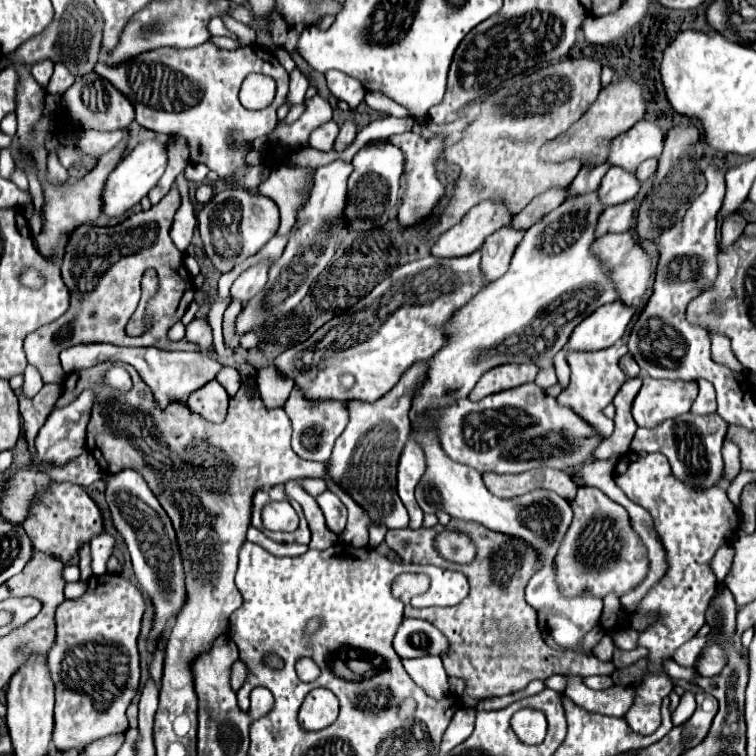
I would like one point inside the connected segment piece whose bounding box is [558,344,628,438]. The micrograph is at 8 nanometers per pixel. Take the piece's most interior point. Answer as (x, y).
(596, 376)

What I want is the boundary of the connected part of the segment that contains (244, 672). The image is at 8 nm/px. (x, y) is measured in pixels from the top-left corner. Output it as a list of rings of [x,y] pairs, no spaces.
[[[242,660],[234,662],[234,668],[232,668],[232,688],[234,688],[234,690],[242,688],[242,684],[244,684],[246,678],[248,678],[248,674],[250,674],[250,670],[248,670],[248,666],[246,666]]]

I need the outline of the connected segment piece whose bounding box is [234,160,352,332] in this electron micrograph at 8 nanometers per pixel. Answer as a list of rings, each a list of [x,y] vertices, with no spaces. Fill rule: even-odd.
[[[334,160],[328,166],[322,166],[314,174],[314,188],[306,202],[306,206],[298,212],[298,222],[292,228],[290,242],[280,256],[280,260],[270,268],[268,284],[262,292],[250,298],[242,312],[236,316],[236,332],[252,332],[264,326],[266,322],[276,320],[276,316],[294,310],[302,298],[308,294],[310,284],[318,278],[318,274],[328,266],[334,250],[336,240],[342,238],[342,208],[346,202],[346,180],[352,172],[352,164]]]

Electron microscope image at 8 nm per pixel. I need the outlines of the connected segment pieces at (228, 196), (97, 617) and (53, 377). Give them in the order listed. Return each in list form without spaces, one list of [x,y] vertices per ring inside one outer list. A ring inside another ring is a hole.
[[[222,190],[198,214],[198,230],[204,242],[204,252],[218,274],[226,274],[236,264],[258,254],[260,248],[278,232],[278,226],[278,206],[270,198],[246,190]]]
[[[102,574],[102,576],[92,576],[88,580],[88,590],[76,598],[76,600],[64,600],[58,608],[56,608],[56,642],[52,646],[52,650],[48,652],[48,668],[50,668],[50,676],[54,680],[54,686],[56,686],[56,708],[54,708],[54,746],[56,750],[60,752],[66,752],[66,750],[78,750],[80,754],[84,754],[84,748],[88,744],[92,744],[94,740],[100,740],[100,738],[106,738],[106,736],[112,736],[112,734],[124,734],[128,730],[128,718],[126,718],[126,710],[132,702],[132,698],[136,696],[138,692],[138,684],[140,684],[140,658],[138,658],[138,648],[136,648],[136,638],[138,638],[138,632],[140,632],[140,622],[142,622],[142,614],[144,614],[144,598],[140,594],[140,590],[130,584],[126,578],[118,576],[118,574]]]
[[[172,188],[158,206],[150,210],[132,214],[128,220],[100,228],[94,224],[84,224],[74,232],[70,244],[66,248],[66,258],[62,264],[62,280],[70,290],[70,308],[58,320],[38,328],[28,334],[24,340],[24,350],[28,362],[34,364],[44,382],[62,382],[64,372],[58,360],[62,348],[70,348],[74,344],[114,344],[114,346],[158,346],[170,351],[200,351],[200,347],[184,340],[168,342],[166,332],[172,324],[176,324],[190,304],[192,276],[184,268],[184,254],[172,244],[168,232],[174,220],[174,214],[180,206],[180,194]],[[154,268],[160,278],[160,292],[150,300],[146,318],[152,322],[152,328],[140,338],[132,338],[126,334],[126,324],[134,314],[140,300],[140,278],[142,274]]]

